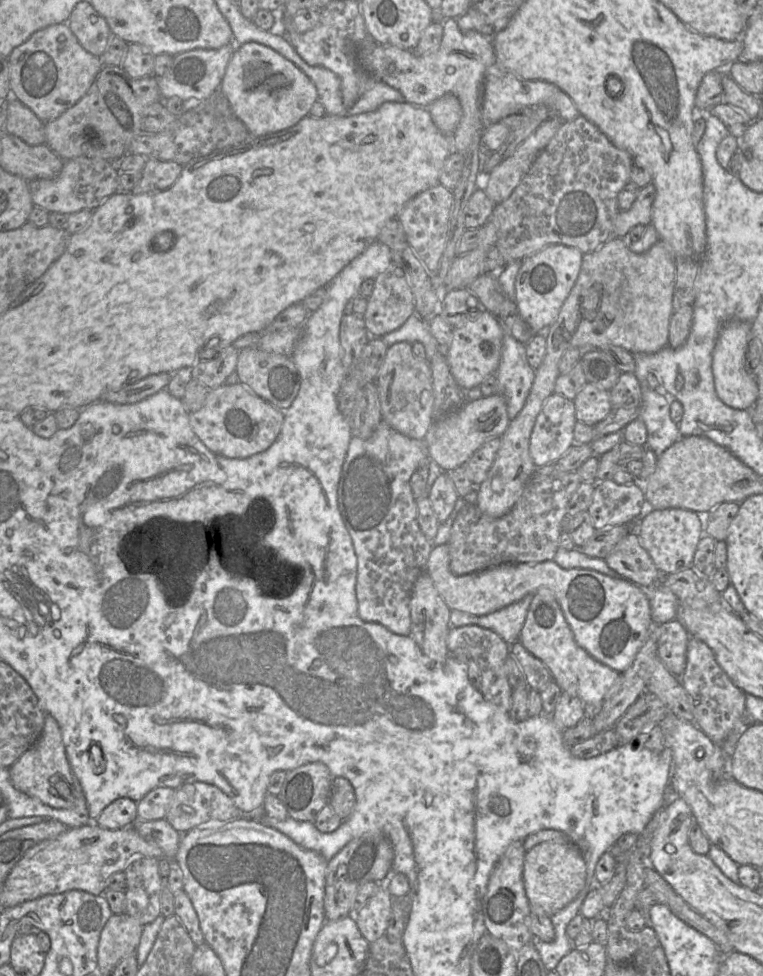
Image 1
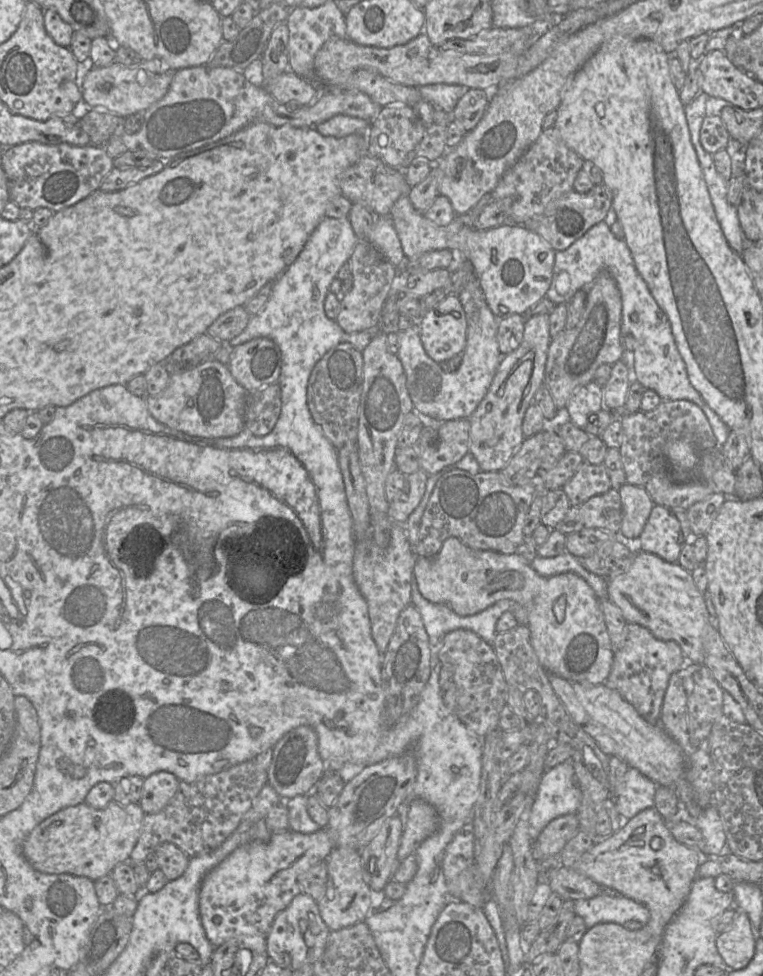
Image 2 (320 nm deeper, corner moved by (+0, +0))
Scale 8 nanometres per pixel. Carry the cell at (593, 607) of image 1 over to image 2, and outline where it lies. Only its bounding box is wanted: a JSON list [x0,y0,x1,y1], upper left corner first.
[414,537,614,685]

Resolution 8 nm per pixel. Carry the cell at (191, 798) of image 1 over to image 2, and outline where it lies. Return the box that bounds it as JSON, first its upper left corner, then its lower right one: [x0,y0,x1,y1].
[139,771,180,814]

